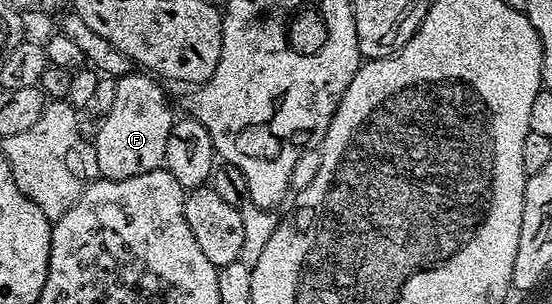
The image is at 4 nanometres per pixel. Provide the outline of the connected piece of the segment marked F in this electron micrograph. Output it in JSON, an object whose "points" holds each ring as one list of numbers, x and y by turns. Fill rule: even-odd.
{"points":[[131,71,117,78,113,85,114,94,110,97,110,110,107,111,98,134,92,137,98,164,98,177,132,179,132,175,144,175,153,169,163,168,164,147,168,147,168,131,172,131,176,120,176,113,170,110,170,101,162,90,163,82,145,71]]}

